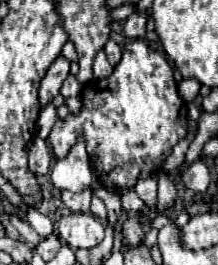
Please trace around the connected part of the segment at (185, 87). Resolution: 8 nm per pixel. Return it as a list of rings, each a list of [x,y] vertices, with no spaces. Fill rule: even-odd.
[[[191,78],[191,80],[183,80],[183,82],[179,84],[179,94],[181,94],[181,98],[183,98],[185,102],[193,102],[193,98],[199,94],[199,88],[201,88],[201,84],[195,82],[193,78]]]

